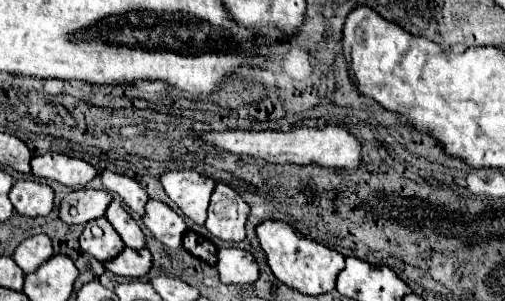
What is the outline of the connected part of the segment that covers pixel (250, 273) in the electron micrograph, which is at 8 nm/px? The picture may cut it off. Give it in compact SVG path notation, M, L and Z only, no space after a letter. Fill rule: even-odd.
M228 247L218 251L218 263L222 283L238 283L238 285L248 285L254 283L260 275L256 259L242 249Z

